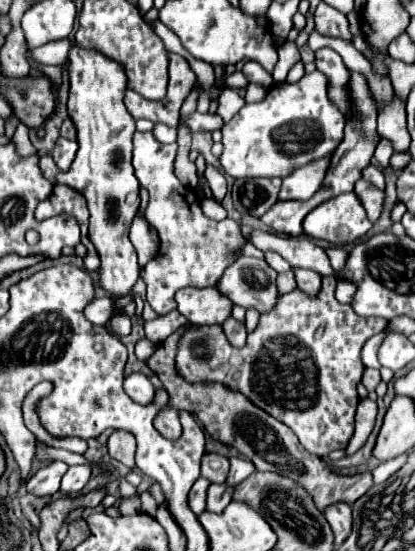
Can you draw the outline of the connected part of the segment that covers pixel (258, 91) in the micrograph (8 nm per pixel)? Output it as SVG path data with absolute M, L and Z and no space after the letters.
M249 83L247 85L247 95L245 95L245 101L247 103L255 103L255 101L261 101L265 97L267 89L263 85L257 85L257 83Z

